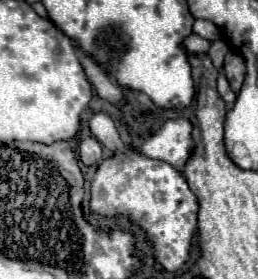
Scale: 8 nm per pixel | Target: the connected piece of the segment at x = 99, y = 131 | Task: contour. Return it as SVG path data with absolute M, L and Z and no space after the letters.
M97 112L91 120L89 120L89 128L91 128L91 134L97 138L97 140L101 140L109 150L117 150L115 148L115 140L119 138L119 134L117 134L117 130L115 130L115 124L113 124L113 120L107 116L107 114L103 114L103 112Z

